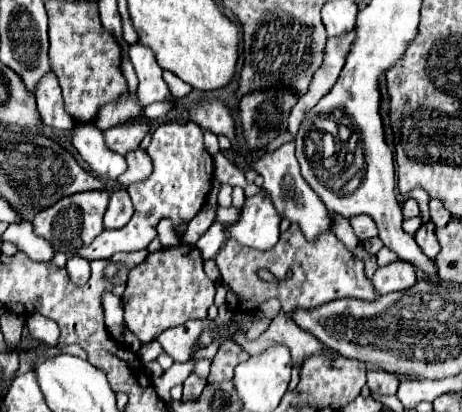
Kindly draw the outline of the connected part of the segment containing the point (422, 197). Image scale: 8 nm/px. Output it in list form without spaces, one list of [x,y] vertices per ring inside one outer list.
[[[416,188],[412,190],[410,193],[408,193],[406,197],[404,197],[404,199],[410,199],[410,198],[413,198],[418,202],[420,209],[419,215],[421,217],[429,216],[428,214],[425,214],[425,212],[429,212],[428,204],[431,198],[423,189]]]

